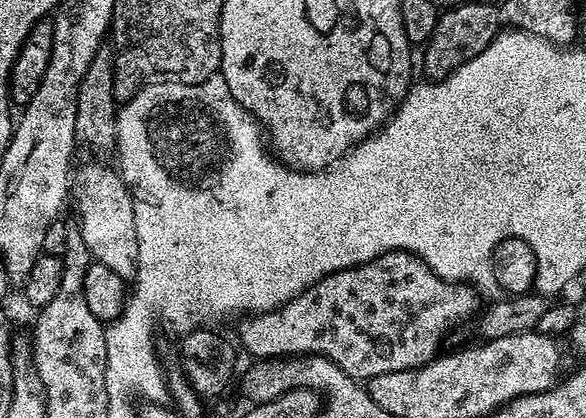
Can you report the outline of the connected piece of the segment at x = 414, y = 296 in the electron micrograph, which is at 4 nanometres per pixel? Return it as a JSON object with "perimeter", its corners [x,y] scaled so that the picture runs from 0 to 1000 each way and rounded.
{"perimeter":[[[671,598],[660,608],[650,608],[642,622],[623,627],[613,636],[597,636],[590,646],[582,646],[572,656],[563,656],[558,665],[548,665],[534,684],[527,684],[517,703],[505,706],[497,722],[488,722],[471,742],[452,742],[449,751],[420,756],[411,763],[406,780],[406,809],[413,816],[413,828],[428,847],[433,861],[478,861],[486,852],[514,852],[519,847],[549,847],[560,861],[567,861],[584,883],[596,904],[606,909],[630,909],[642,900],[655,900],[655,890],[683,890],[684,885],[701,885],[712,876],[722,876],[749,854],[756,835],[754,816],[773,794],[780,780],[788,780],[802,758],[807,763],[817,749],[816,732],[817,696],[800,679],[776,679],[758,672],[744,651],[737,651],[734,634],[724,620],[713,617],[708,608],[698,608],[688,598]]]}

